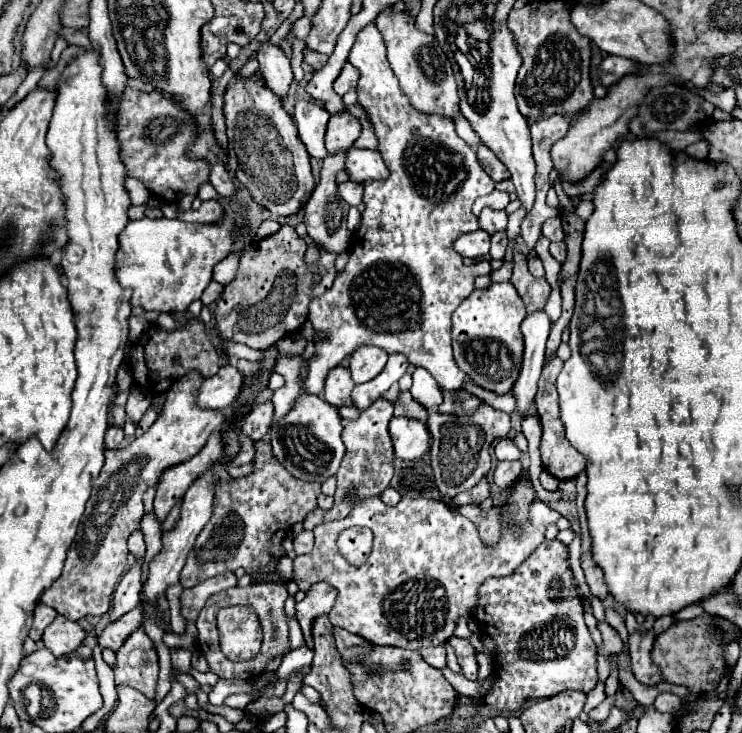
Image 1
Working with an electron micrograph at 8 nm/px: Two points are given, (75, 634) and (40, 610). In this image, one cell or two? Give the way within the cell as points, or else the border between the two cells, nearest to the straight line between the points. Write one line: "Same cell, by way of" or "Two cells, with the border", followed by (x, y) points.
Two cells, with the border (40, 644), (44, 630), (56, 619), (56, 616), (59, 615)

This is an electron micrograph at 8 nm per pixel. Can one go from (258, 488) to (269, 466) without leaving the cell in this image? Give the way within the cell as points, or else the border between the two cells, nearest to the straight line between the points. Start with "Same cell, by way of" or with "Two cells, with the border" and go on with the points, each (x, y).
Same cell, by way of (260, 477)

